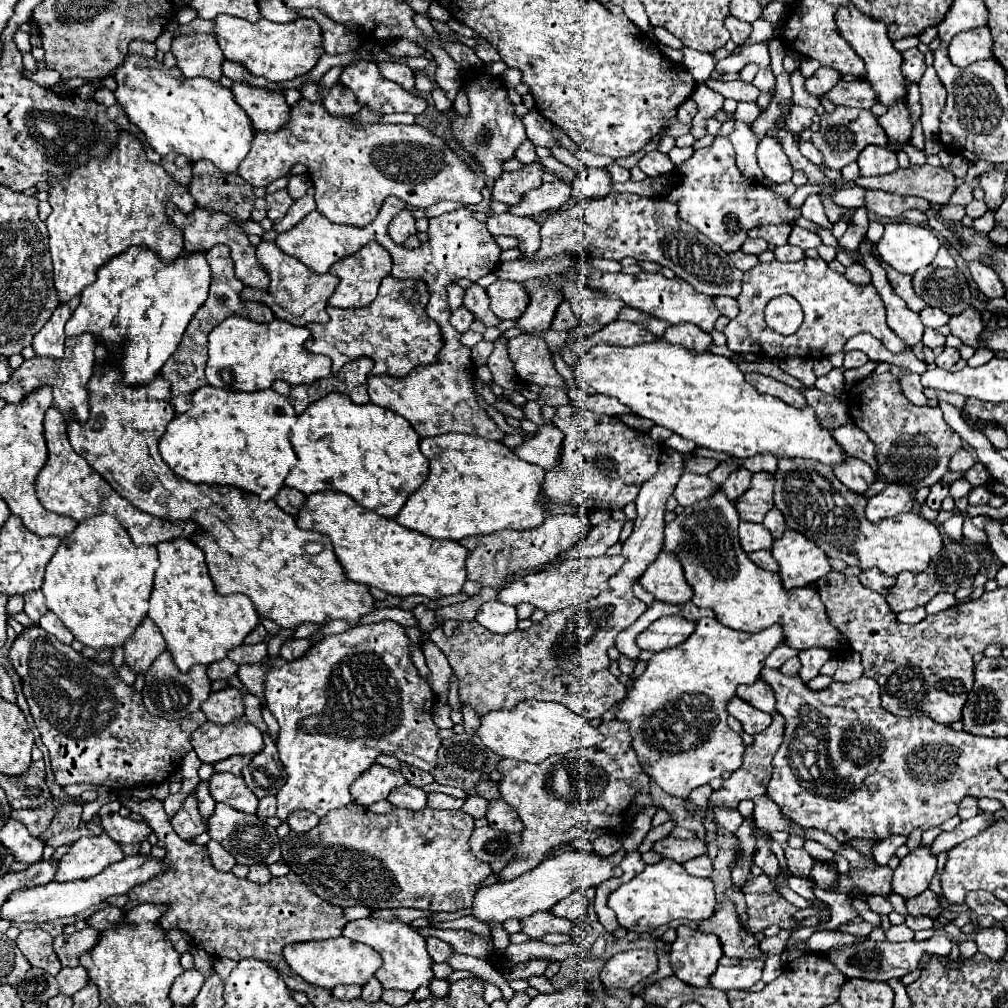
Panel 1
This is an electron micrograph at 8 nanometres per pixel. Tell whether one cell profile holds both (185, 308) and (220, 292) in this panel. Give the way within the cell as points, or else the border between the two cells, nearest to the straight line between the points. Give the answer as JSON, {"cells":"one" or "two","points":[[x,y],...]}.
{"cells":"two","points":[[160,373],[165,362],[179,347],[192,317],[208,298],[212,282],[212,272],[206,259],[206,251]]}

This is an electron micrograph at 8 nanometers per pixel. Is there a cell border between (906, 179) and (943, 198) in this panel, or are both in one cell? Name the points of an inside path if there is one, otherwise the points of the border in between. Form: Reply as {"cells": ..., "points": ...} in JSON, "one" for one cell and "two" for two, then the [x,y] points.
{"cells":"one","points":[[928,194]]}

